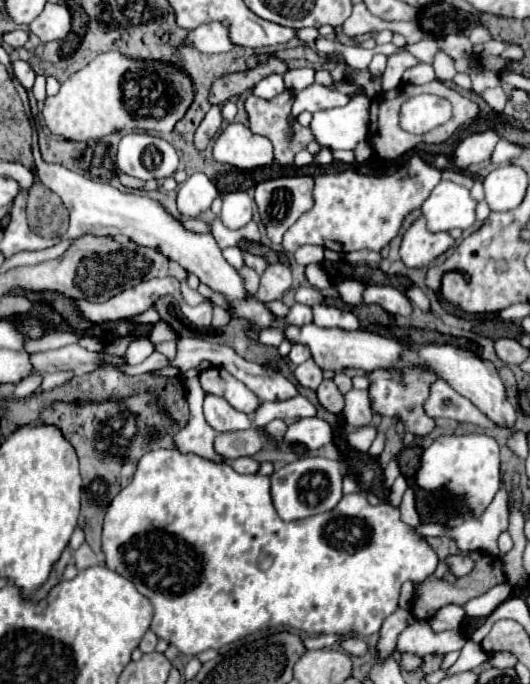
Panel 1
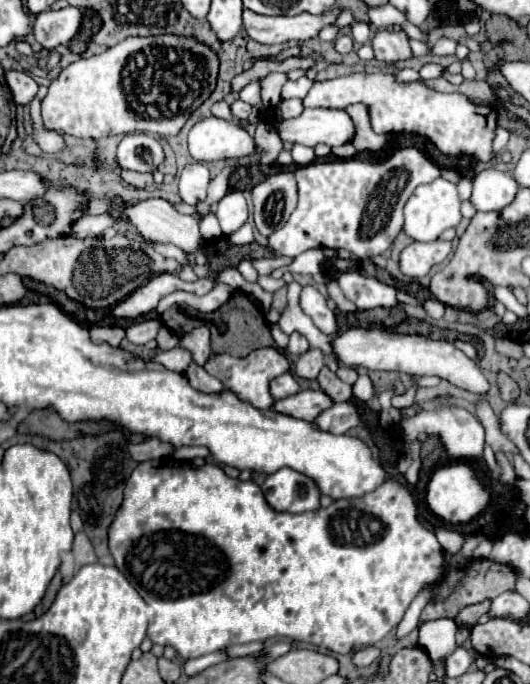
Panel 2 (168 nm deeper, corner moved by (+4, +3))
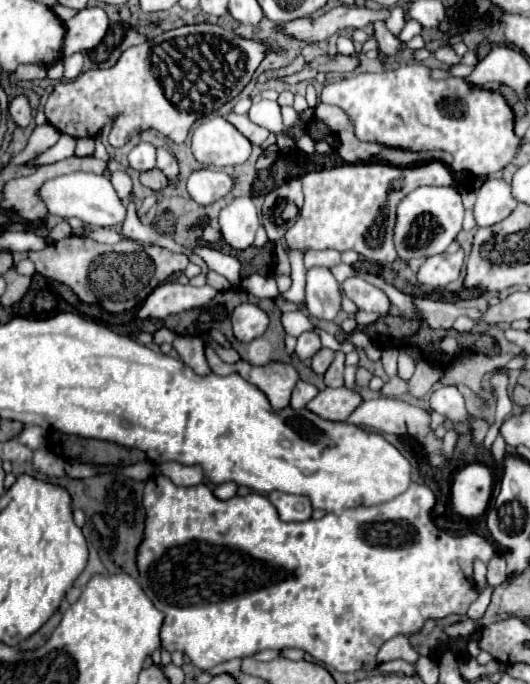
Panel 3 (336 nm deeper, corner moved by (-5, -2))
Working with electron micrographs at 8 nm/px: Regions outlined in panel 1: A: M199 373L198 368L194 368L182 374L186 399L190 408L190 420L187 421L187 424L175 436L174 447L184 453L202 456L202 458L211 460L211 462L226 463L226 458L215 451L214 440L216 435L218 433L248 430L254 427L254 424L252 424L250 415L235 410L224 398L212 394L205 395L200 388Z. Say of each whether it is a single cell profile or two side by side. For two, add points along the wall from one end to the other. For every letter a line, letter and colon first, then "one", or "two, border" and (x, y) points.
A: two, border (206, 395), (202, 403), (203, 417), (217, 433)

